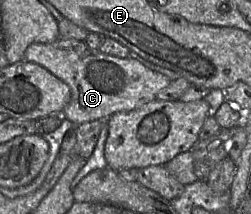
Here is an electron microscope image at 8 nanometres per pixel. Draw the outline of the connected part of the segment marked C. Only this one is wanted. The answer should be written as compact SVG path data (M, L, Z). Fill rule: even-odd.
M60 37L46 44L33 43L26 49L24 59L41 65L70 87L71 98L62 114L74 126L95 120L106 121L118 112L136 109L155 100L157 93L171 82L167 76L131 57L104 54L90 49L85 41L69 38Z

